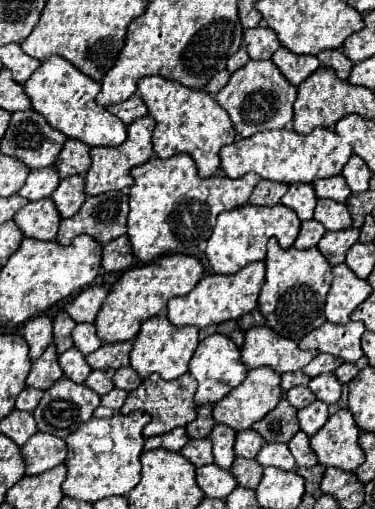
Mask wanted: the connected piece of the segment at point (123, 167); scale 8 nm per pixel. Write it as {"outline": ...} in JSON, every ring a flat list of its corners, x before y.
{"outline":[[145,115,129,125,129,137,123,145,119,145,119,147,93,147,91,149,93,163,91,163,91,169,87,173,85,191,89,195,101,195,107,191,119,191,123,187,131,187,133,185,131,167,145,163,153,153,153,143,151,143,153,127,155,127,155,119,151,115]]}

